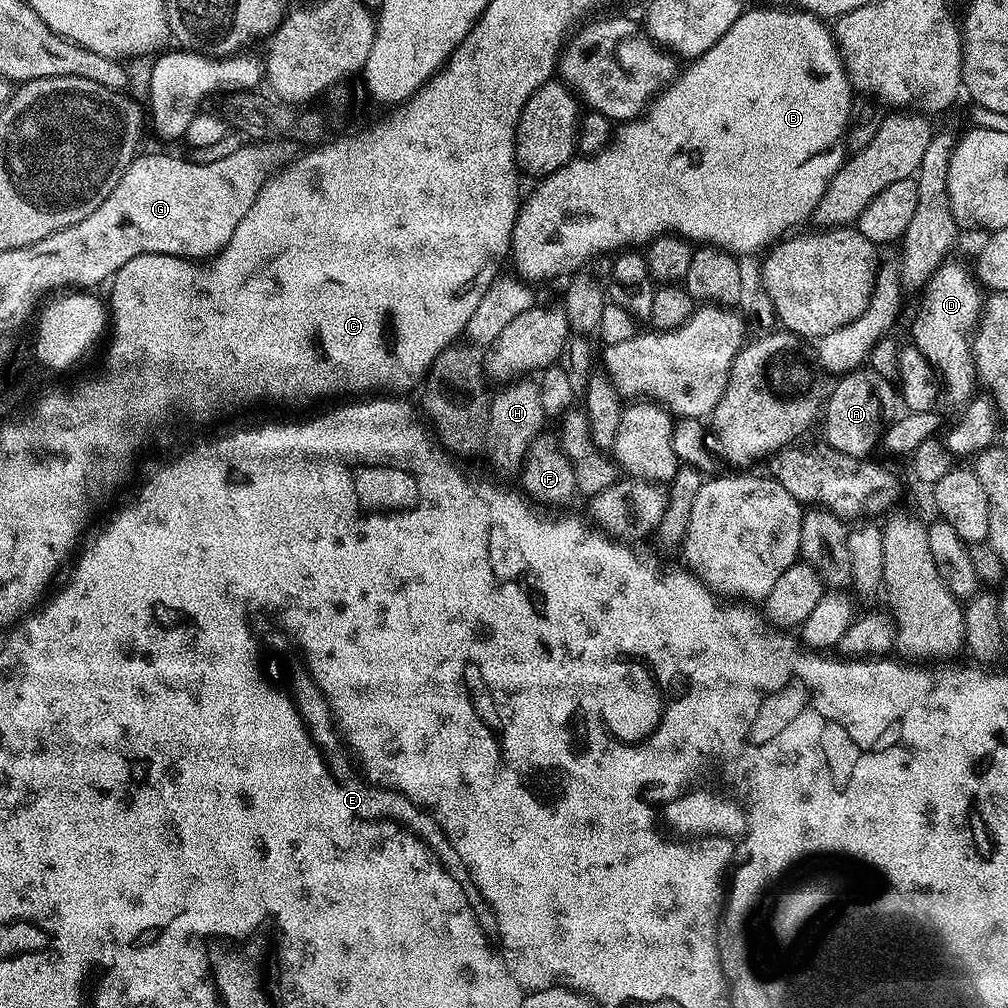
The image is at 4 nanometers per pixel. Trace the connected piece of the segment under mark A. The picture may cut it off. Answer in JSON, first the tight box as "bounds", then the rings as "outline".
{"bounds":[824,366,900,458],"outline":[[[868,366],[845,373],[837,379],[836,384],[829,400],[827,397],[824,408],[826,436],[829,442],[827,445],[835,452],[861,458],[867,457],[871,453],[869,451],[874,446],[877,447],[886,426],[886,420],[893,419],[897,415],[896,406],[898,408],[900,404],[897,389],[890,380],[882,377],[877,371]]]}

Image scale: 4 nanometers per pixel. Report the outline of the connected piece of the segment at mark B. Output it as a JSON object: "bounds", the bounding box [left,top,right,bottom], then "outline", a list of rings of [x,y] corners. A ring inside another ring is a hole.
{"bounds":[510,7,854,282],"outline":[[[787,7],[781,8],[752,8],[741,11],[740,17],[734,22],[734,26],[730,26],[730,30],[726,30],[726,34],[722,34],[722,38],[718,38],[718,42],[714,42],[714,46],[710,46],[710,50],[706,50],[706,54],[695,57],[691,61],[692,64],[688,69],[681,71],[676,79],[659,93],[649,103],[648,107],[644,109],[643,113],[634,120],[625,120],[613,131],[612,139],[608,141],[606,147],[600,152],[591,154],[580,154],[568,161],[566,166],[562,166],[558,170],[554,170],[554,174],[543,177],[539,181],[540,184],[532,193],[523,197],[520,205],[520,212],[516,215],[514,222],[514,230],[512,231],[512,247],[510,249],[510,264],[513,264],[515,275],[525,282],[533,282],[532,280],[552,280],[555,276],[567,277],[569,274],[575,273],[577,270],[583,269],[585,265],[596,259],[598,256],[605,254],[616,254],[621,250],[636,250],[641,246],[647,246],[652,241],[658,239],[660,236],[667,236],[669,234],[674,236],[683,236],[685,240],[691,242],[696,246],[711,246],[714,248],[721,248],[723,252],[731,252],[733,254],[741,254],[740,252],[756,252],[759,248],[767,249],[773,242],[779,241],[785,234],[791,233],[792,227],[795,224],[800,224],[811,221],[812,211],[814,206],[818,206],[818,201],[821,200],[822,194],[826,194],[826,186],[830,186],[830,178],[834,178],[834,174],[844,163],[846,159],[846,149],[844,147],[844,134],[848,131],[848,115],[854,106],[854,89],[852,83],[848,80],[848,75],[844,73],[844,64],[840,60],[840,52],[836,49],[836,42],[833,33],[830,31],[823,19],[818,16],[813,16],[810,12],[802,12],[799,10],[789,10]]]}

